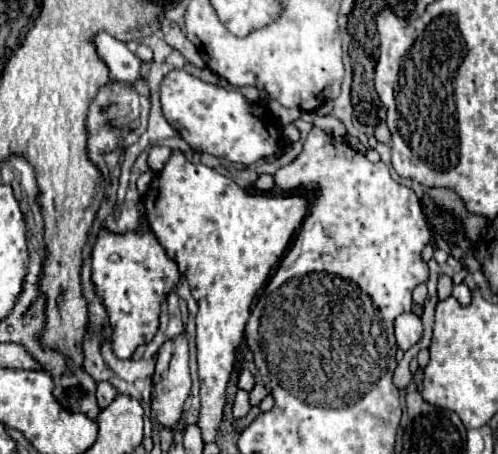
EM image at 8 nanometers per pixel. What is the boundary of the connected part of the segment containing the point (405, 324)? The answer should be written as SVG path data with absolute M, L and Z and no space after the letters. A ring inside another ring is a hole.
M401 313L395 319L395 339L399 349L407 351L421 339L421 335L423 335L423 325L415 313Z

